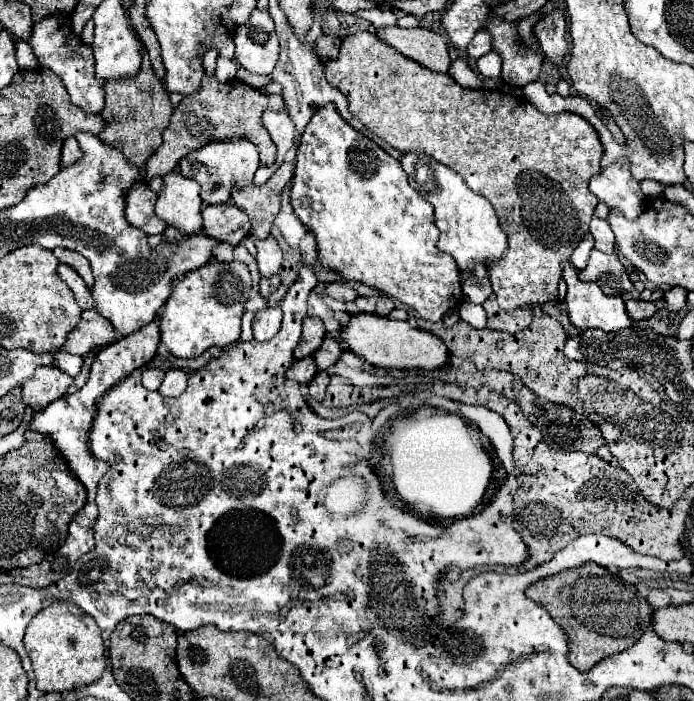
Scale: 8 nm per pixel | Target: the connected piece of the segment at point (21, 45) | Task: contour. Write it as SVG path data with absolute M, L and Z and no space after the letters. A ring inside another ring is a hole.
M23 40L17 42L17 64L21 70L37 70L39 62L35 58L35 54L31 52L31 46Z

